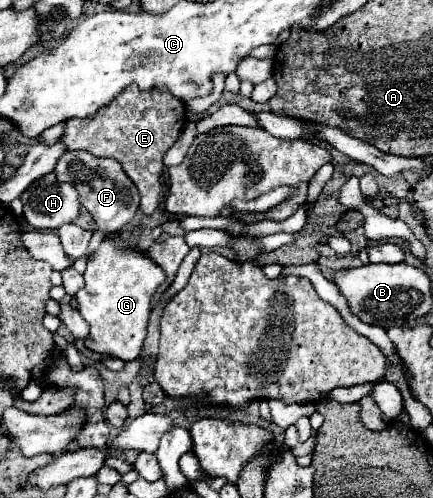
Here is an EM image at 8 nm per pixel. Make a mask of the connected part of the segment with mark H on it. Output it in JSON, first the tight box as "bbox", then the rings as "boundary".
{"bbox":[20,173,82,231],"boundary":[[[54,173],[30,183],[20,201],[24,203],[24,219],[44,231],[56,231],[66,223],[74,223],[82,211],[78,191],[70,183],[60,183]]]}

